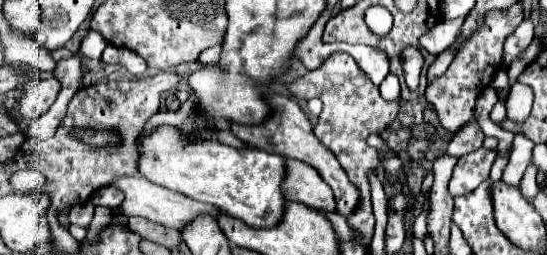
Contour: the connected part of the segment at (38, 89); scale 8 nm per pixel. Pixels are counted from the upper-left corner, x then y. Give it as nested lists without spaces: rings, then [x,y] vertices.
[[[54,78],[38,80],[34,86],[28,88],[24,98],[20,100],[20,116],[28,122],[36,122],[56,100],[60,92],[60,82]]]

